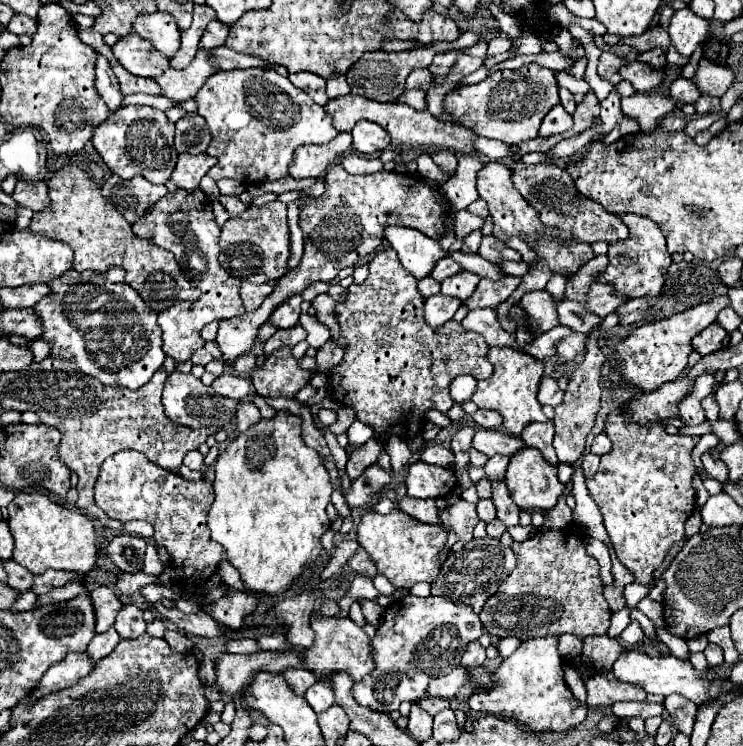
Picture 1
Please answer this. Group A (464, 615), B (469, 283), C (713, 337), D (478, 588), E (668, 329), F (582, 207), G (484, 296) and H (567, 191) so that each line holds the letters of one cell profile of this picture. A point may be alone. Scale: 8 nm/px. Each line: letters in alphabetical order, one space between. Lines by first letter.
A
B
C
D
E
F H
G

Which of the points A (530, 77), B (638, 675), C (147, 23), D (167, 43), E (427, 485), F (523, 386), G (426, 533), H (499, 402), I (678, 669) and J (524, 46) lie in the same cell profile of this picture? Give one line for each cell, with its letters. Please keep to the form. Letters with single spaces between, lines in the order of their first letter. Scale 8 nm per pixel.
A
B I
C D
E
F H
G
J

